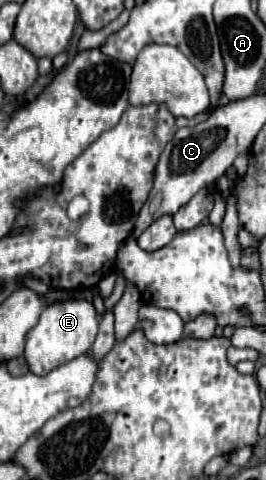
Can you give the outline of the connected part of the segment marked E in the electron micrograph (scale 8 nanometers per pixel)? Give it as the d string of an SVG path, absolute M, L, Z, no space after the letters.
M59 300L49 304L41 314L39 324L27 334L25 358L29 370L35 374L47 374L57 366L89 352L97 336L97 326L99 326L99 316L93 302L89 300Z

